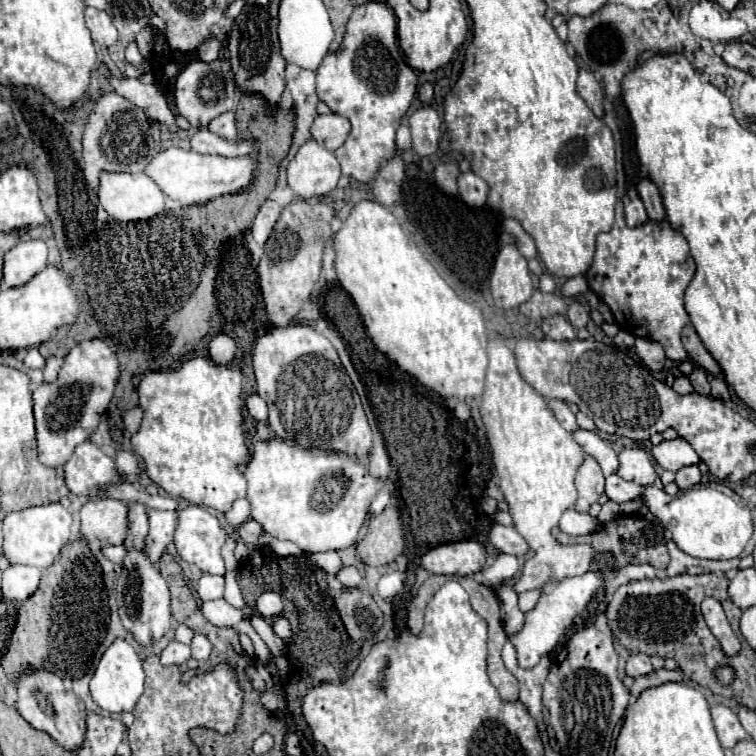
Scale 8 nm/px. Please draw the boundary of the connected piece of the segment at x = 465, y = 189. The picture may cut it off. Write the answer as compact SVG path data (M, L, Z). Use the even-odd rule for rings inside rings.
M465 171L465 173L459 175L459 195L467 205L483 207L487 193L489 193L489 187L473 171Z

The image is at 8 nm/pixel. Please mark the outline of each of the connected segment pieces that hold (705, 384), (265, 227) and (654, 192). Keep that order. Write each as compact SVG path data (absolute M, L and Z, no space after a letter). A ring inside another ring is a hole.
M695 367L693 373L689 375L689 379L691 379L691 385L693 385L695 393L699 393L699 395L709 395L709 379L707 379L707 373L705 373L703 369Z
M265 201L263 207L259 209L259 213L255 215L255 221L253 221L253 227L251 227L251 237L253 237L251 241L253 243L249 245L253 259L259 259L263 255L265 241L271 235L273 225L279 219L279 215L281 215L281 207L275 201Z
M643 179L637 185L637 191L639 191L639 197L641 197L645 209L647 209L649 219L655 223L663 223L665 221L665 209L663 209L663 201L661 201L661 193L659 193L657 185L651 183L649 179Z

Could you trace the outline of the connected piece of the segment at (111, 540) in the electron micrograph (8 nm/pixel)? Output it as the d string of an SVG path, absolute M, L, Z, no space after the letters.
M91 499L79 509L79 533L91 543L121 545L127 531L127 503L119 499Z

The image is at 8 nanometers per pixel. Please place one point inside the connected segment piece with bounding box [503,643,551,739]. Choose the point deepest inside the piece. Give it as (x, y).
(530, 682)

